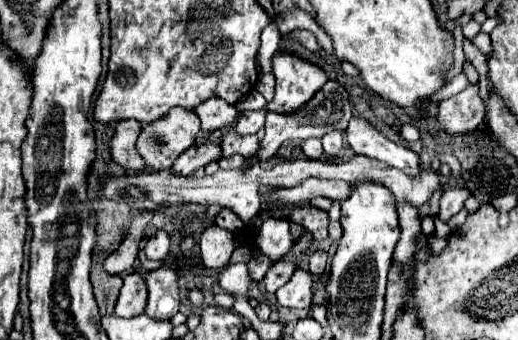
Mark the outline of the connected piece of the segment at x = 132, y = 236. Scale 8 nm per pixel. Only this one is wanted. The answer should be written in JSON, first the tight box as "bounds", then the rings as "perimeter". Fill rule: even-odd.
{"bounds":[104,211,154,273],"perimeter":[[[142,211],[138,213],[132,223],[130,223],[130,229],[128,233],[124,235],[120,247],[104,261],[104,269],[108,273],[124,273],[128,269],[132,269],[132,265],[136,263],[136,255],[138,255],[138,247],[140,247],[140,241],[146,233],[146,227],[150,225],[154,217],[154,211]]]}

